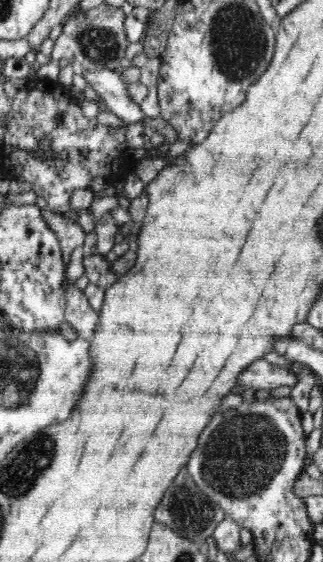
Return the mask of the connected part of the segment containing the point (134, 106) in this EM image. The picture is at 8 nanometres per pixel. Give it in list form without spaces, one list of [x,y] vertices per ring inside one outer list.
[[[110,69],[83,70],[83,76],[100,97],[106,99],[103,106],[126,124],[139,124],[142,118],[147,118],[140,109],[140,103],[130,99],[126,83],[120,79],[117,71]]]

